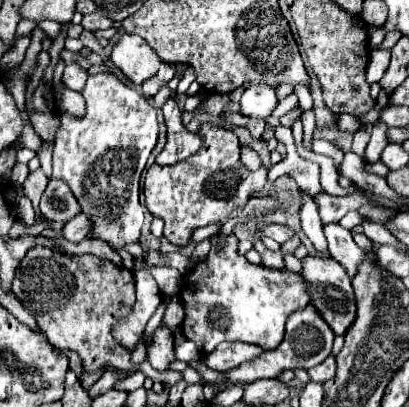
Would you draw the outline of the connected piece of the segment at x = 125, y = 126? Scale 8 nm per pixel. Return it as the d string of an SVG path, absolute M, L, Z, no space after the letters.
M105 73L89 75L83 97L87 101L87 115L83 119L61 113L61 127L53 145L53 177L63 179L71 187L83 207L83 213L93 219L93 233L119 251L125 243L137 243L141 235L143 207L139 203L139 179L147 165L147 157L158 141L159 111L151 99L143 97L137 89L127 87L115 75Z

